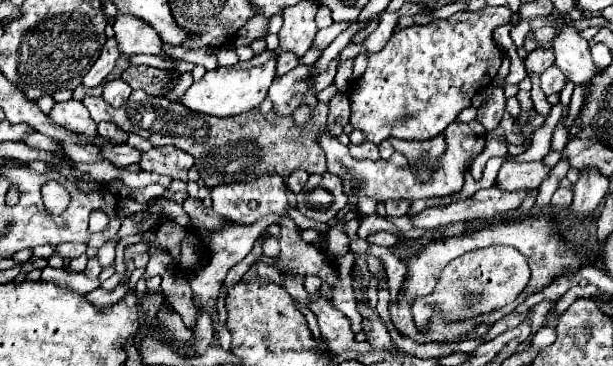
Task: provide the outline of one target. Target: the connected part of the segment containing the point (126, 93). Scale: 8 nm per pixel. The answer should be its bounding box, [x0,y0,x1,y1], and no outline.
[103,78,133,108]

